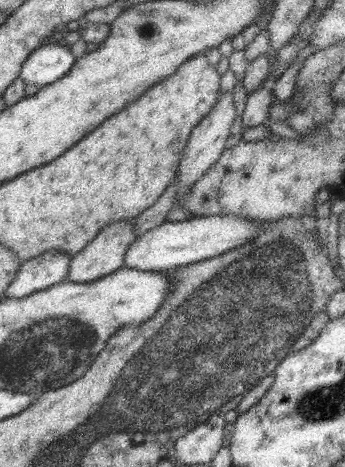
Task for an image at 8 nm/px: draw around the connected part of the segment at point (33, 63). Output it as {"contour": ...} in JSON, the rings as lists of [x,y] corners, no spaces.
{"contour":[[[63,43],[39,46],[27,55],[19,78],[25,85],[37,85],[38,88],[58,81],[76,61],[69,48]]]}

